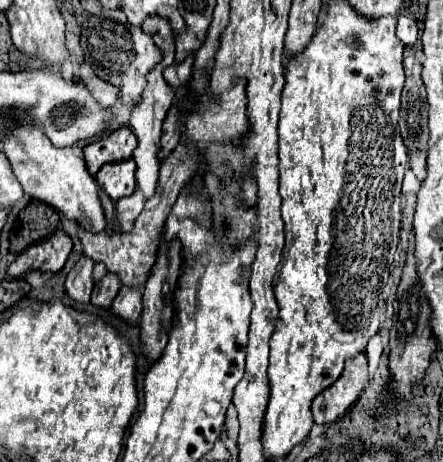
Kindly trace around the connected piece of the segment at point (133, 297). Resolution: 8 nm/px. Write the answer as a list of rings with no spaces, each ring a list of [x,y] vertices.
[[[123,285],[119,289],[119,295],[115,297],[115,301],[111,305],[113,313],[119,315],[119,317],[123,317],[123,319],[127,319],[127,321],[131,321],[131,323],[135,323],[137,317],[139,317],[139,313],[141,313],[141,309],[143,309],[141,297],[143,297],[141,289],[133,289],[133,287]]]

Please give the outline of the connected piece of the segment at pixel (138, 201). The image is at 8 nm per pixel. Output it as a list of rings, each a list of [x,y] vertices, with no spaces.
[[[139,189],[133,191],[133,195],[123,197],[117,201],[117,217],[119,217],[119,227],[123,231],[129,231],[133,227],[135,217],[143,211],[145,207],[145,197]]]

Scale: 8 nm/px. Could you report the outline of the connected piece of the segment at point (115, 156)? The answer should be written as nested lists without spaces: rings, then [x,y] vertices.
[[[127,125],[111,131],[105,139],[89,143],[83,149],[89,173],[95,175],[101,169],[101,165],[105,165],[105,163],[129,159],[133,155],[135,147],[137,147],[137,137],[131,133],[131,127],[127,127]]]

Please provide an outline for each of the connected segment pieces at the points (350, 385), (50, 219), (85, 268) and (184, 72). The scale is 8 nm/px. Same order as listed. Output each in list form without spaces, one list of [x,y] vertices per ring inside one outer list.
[[[359,355],[355,359],[347,359],[341,377],[313,399],[313,421],[333,423],[341,419],[345,411],[359,399],[367,379],[367,357]]]
[[[31,199],[27,203],[27,207],[23,207],[19,211],[19,223],[21,223],[19,229],[13,231],[9,237],[9,245],[11,245],[9,249],[13,253],[21,253],[31,243],[35,243],[43,237],[49,237],[49,233],[57,231],[59,217],[51,205]]]
[[[81,255],[75,267],[67,275],[65,289],[79,303],[89,303],[89,297],[93,291],[93,265],[95,263],[89,261],[89,257]]]
[[[193,55],[187,57],[183,63],[173,63],[163,71],[165,81],[177,91],[181,87],[185,87],[191,79],[191,71],[193,71]]]

